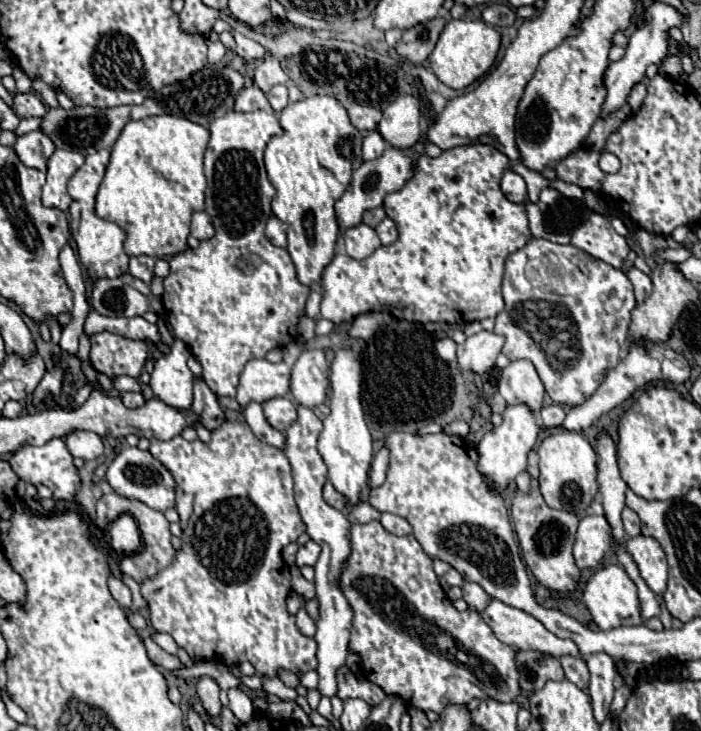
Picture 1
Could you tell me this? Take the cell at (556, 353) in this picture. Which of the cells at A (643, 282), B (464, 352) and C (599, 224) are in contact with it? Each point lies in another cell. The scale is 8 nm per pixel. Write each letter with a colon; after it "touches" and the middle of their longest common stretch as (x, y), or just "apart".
A: touches (632, 286)
B: touches (503, 339)
C: touches (594, 256)

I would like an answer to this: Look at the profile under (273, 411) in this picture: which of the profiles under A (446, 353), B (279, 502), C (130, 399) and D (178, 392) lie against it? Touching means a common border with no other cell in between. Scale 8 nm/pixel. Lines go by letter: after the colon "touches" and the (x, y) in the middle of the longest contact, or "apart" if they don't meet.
A: apart
B: apart
C: apart
D: apart

